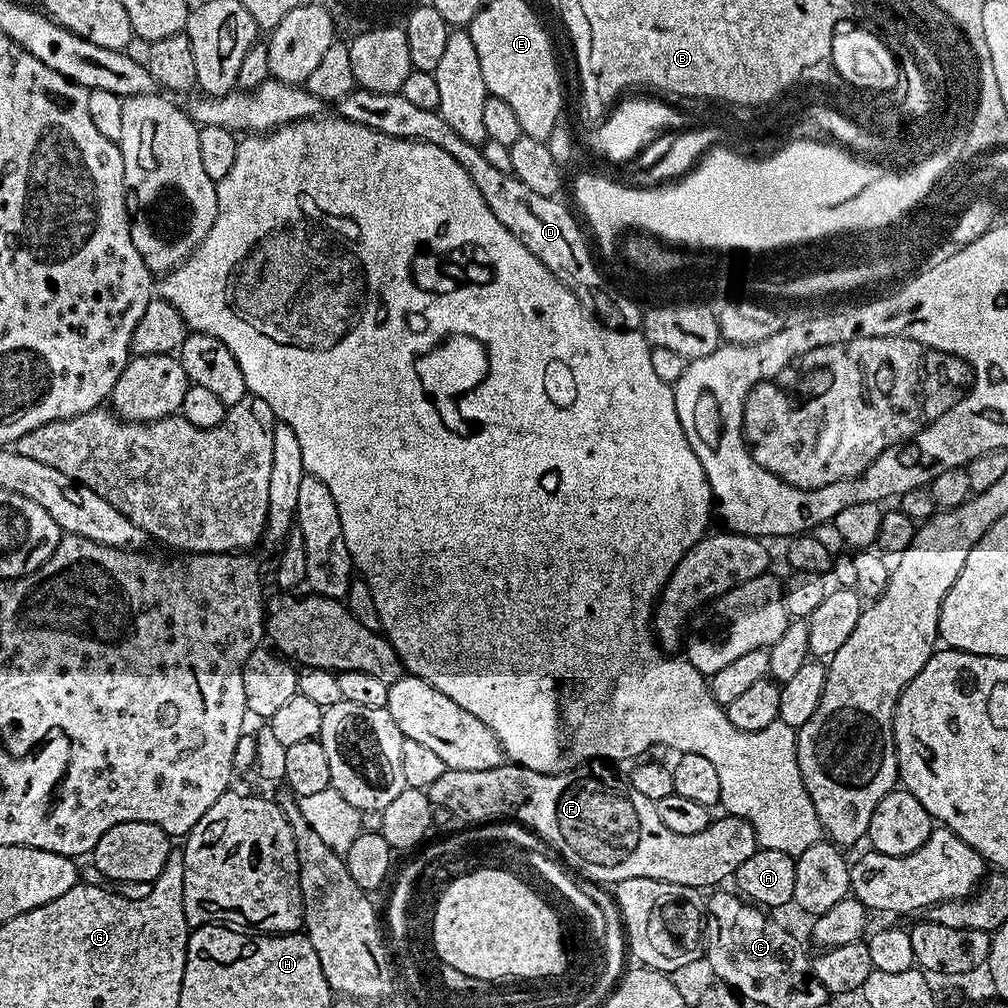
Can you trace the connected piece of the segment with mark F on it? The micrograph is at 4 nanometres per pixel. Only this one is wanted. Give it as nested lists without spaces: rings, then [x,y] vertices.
[[[511,762],[490,770],[449,768],[426,791],[437,809],[460,812],[462,819],[472,820],[468,822],[503,818],[531,829],[583,879],[599,886],[614,886],[626,878],[654,878],[712,890],[727,876],[735,877],[738,866],[756,852],[756,831],[737,816],[721,815],[698,834],[674,834],[658,818],[656,801],[633,792],[608,768],[604,762],[571,772],[539,772]]]

